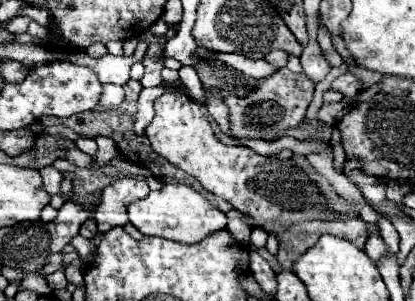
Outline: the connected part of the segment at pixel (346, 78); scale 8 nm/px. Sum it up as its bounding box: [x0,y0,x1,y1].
[332,74,362,98]

